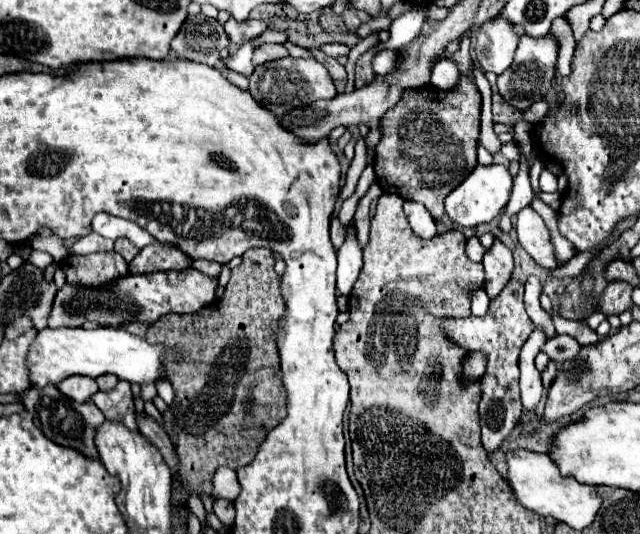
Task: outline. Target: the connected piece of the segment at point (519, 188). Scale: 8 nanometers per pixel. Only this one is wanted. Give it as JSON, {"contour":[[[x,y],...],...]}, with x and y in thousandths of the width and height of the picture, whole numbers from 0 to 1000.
{"contour":[[[813,283],[811,322],[809,328],[803,331],[803,358],[800,358],[800,369],[797,369],[794,384],[791,384],[791,399],[788,399],[788,406],[781,410],[781,429],[784,429],[784,433],[797,433],[797,406],[806,403],[816,388],[828,384],[831,373],[834,373],[834,365],[831,365],[831,354],[828,354],[822,290]]]}

